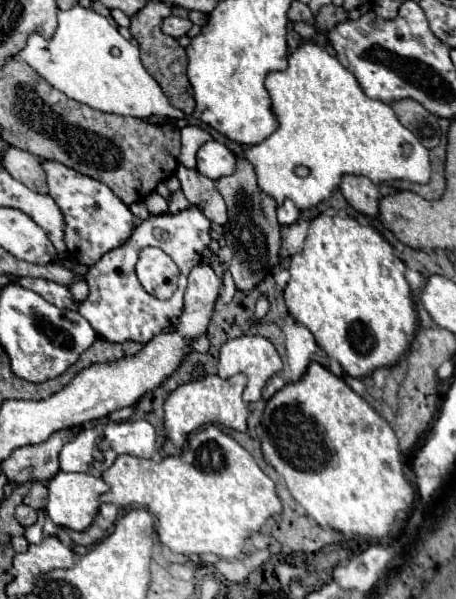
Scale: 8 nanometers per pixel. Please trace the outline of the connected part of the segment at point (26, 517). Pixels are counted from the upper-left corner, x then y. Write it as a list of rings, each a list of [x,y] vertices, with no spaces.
[[[18,505],[16,507],[16,519],[24,525],[24,527],[28,527],[28,525],[32,525],[32,523],[36,523],[36,511],[32,509],[32,507],[28,507],[28,505]]]

